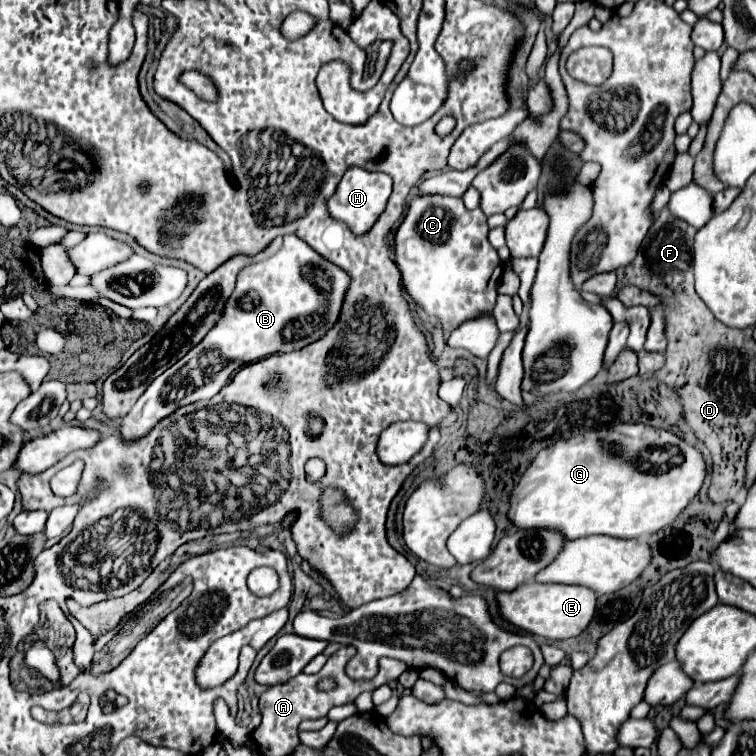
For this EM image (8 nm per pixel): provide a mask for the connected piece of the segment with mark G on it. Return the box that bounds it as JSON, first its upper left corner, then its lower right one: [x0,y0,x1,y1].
[507,424,705,540]

